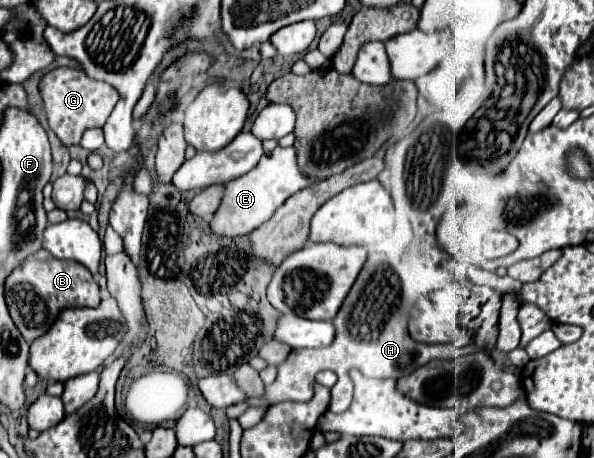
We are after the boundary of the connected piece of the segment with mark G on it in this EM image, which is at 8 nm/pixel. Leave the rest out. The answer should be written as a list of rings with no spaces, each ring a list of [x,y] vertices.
[[[67,66],[49,70],[39,82],[39,92],[41,92],[45,108],[47,108],[49,128],[59,136],[59,140],[65,146],[79,144],[81,134],[87,128],[105,126],[109,114],[113,112],[113,108],[119,100],[119,94],[111,84],[89,78],[81,68],[67,68]]]

